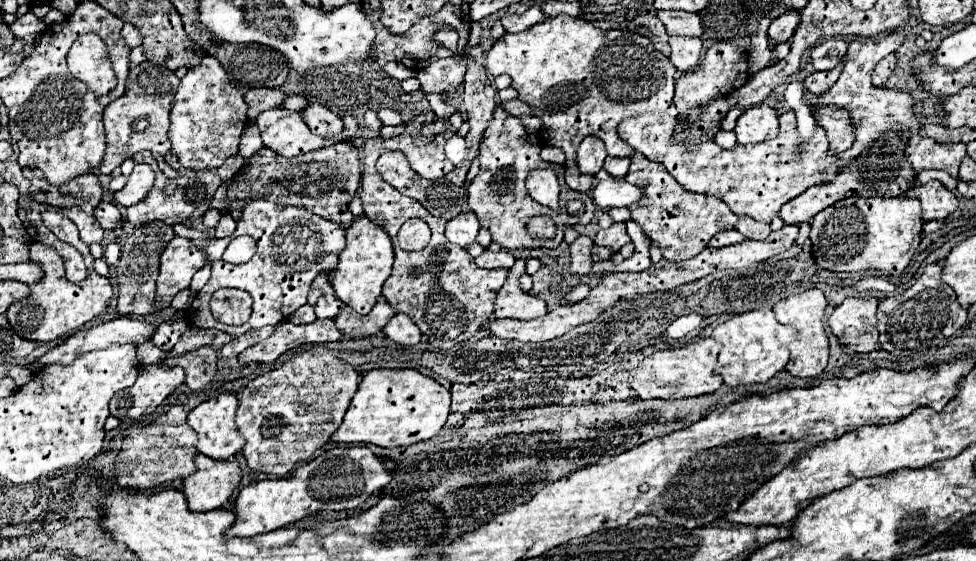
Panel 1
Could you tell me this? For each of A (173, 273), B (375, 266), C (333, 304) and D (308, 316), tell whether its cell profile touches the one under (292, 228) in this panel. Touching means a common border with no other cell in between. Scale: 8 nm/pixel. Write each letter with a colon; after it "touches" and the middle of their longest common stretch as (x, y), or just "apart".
A: touches (204, 254)
B: touches (340, 253)
C: touches (313, 282)
D: touches (297, 309)

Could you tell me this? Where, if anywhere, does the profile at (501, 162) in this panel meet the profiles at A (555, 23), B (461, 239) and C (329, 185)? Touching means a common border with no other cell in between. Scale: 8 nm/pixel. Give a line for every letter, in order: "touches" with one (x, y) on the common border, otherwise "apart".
A: touches (568, 185)
B: touches (475, 215)
C: apart

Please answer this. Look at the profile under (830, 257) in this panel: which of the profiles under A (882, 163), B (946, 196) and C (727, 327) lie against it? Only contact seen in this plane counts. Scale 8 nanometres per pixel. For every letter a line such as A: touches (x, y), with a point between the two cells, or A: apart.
A: touches (856, 196)
B: touches (920, 206)
C: apart

